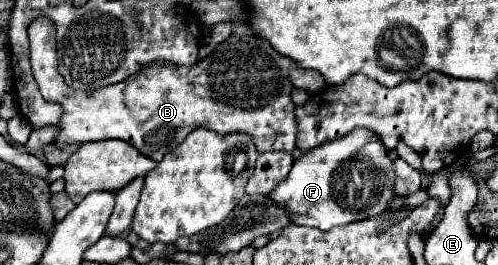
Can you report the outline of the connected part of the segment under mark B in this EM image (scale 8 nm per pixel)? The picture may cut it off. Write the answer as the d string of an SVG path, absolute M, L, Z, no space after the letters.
M37 17L29 25L29 41L31 69L41 95L63 107L61 133L55 139L61 147L69 143L121 139L159 163L191 131L211 129L219 135L247 133L259 153L297 151L297 119L291 99L295 87L289 79L295 63L277 53L267 39L255 35L249 25L235 23L231 37L191 67L149 65L123 83L95 91L73 91L61 79L57 71L55 25L47 17Z

